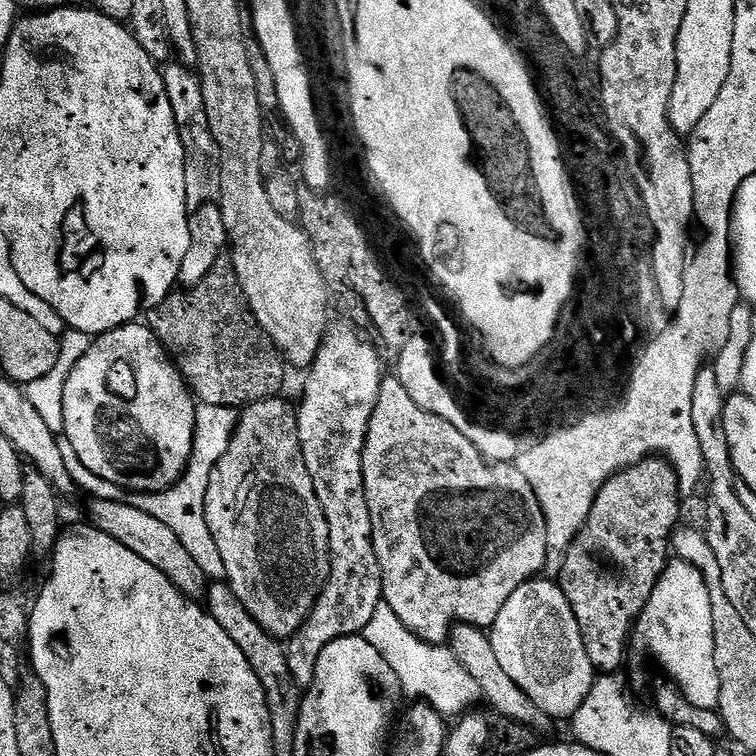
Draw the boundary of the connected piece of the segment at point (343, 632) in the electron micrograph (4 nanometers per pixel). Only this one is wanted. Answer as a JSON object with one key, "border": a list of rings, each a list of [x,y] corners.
{"border":[[[352,332],[346,333],[345,336],[325,335],[314,362],[307,369],[308,381],[304,384],[304,397],[301,398],[300,408],[298,404],[296,412],[302,458],[306,462],[306,470],[310,470],[310,482],[314,482],[314,494],[318,494],[318,502],[326,518],[330,565],[328,578],[324,581],[324,588],[320,591],[320,597],[316,599],[311,614],[306,618],[300,631],[286,644],[290,674],[302,690],[307,690],[312,685],[318,654],[322,654],[322,650],[338,638],[363,633],[370,618],[374,618],[374,610],[378,610],[384,595],[382,574],[378,566],[378,558],[374,554],[370,506],[366,502],[364,471],[362,470],[362,450],[366,442],[370,414],[374,414],[374,406],[378,402],[382,361],[379,352],[363,335]]]}

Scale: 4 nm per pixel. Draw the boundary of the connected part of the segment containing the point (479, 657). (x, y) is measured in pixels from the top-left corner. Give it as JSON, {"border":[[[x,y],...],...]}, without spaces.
{"border":[[[469,624],[455,625],[450,637],[450,647],[454,658],[462,666],[462,670],[466,670],[466,674],[470,674],[470,678],[474,678],[474,682],[478,682],[478,690],[483,703],[485,705],[488,703],[497,712],[495,714],[497,717],[522,722],[522,726],[534,730],[537,737],[548,738],[544,736],[548,736],[552,732],[552,727],[554,727],[552,717],[542,710],[538,710],[538,706],[534,706],[530,694],[526,694],[526,690],[522,690],[522,686],[515,684],[506,675],[506,670],[502,670],[502,665],[494,654],[494,646],[489,633],[485,629],[475,628]]]}

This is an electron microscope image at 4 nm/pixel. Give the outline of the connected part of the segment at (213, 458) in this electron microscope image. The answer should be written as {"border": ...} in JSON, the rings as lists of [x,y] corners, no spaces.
{"border":[[[197,403],[194,444],[184,476],[164,492],[134,492],[126,500],[130,506],[150,514],[150,518],[158,518],[158,522],[170,526],[170,530],[178,534],[182,546],[186,546],[190,558],[198,562],[202,574],[212,582],[225,579],[226,566],[222,566],[222,553],[218,551],[218,546],[214,546],[214,538],[206,526],[206,486],[210,486],[210,474],[214,474],[214,466],[218,466],[222,454],[226,454],[226,446],[230,446],[237,419],[238,412],[235,408]]]}

